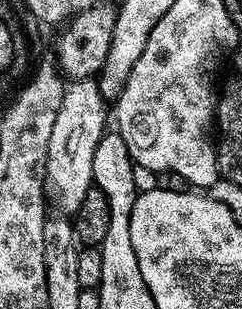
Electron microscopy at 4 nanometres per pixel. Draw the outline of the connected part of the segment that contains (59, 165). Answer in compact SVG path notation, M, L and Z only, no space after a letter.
M96 78L73 79L66 86L59 113L55 117L55 129L51 129L51 141L47 145L45 162L45 179L52 202L54 199L58 209L66 211L66 216L77 214L79 205L83 205L83 197L87 197L87 189L94 186L95 145L101 143L101 137L107 131L105 107L107 101L101 96Z

